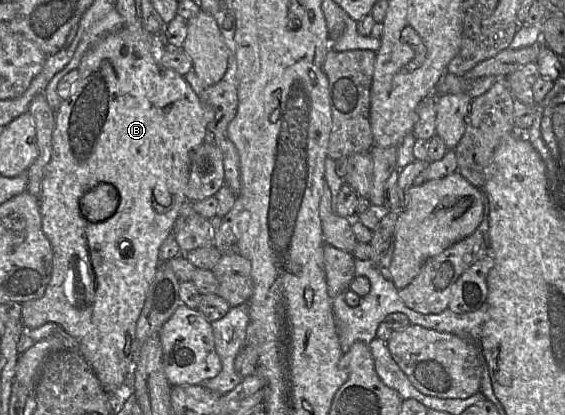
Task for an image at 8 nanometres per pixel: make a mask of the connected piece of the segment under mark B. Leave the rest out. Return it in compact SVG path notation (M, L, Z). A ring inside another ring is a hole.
M137 21L136 24L126 25L116 32L107 34L82 57L77 68L79 76L74 84L72 93L67 99L62 100L56 112L55 127L52 135L52 155L46 165L39 194L42 230L53 249L51 279L44 295L40 299L22 303L21 309L21 319L25 328L35 329L48 322L52 322L60 325L66 333L75 338L78 342L78 352L88 362L104 391L108 394L114 394L123 384L128 371L133 368L136 352L139 349L136 338L136 325L150 285L161 264L160 247L164 240L172 234L179 210L188 201L185 196L185 190L189 179L190 152L205 142L207 124L215 116L214 109L196 95L184 76L161 64L162 48L165 48L165 45L161 34L151 34L142 27L140 21ZM101 183L109 183L117 188L120 193L120 204L117 212L109 220L105 222L93 222L83 215L80 200L86 192Z

